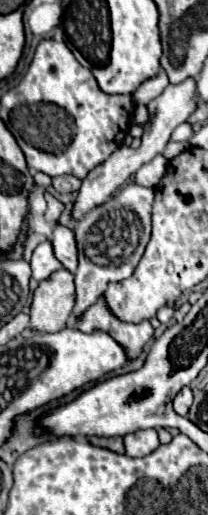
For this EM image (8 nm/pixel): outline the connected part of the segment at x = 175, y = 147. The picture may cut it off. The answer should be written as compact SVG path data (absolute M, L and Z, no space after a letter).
M170 141L164 150L164 157L170 161L172 158L176 157L183 151L190 148L190 144L188 142L174 142Z

